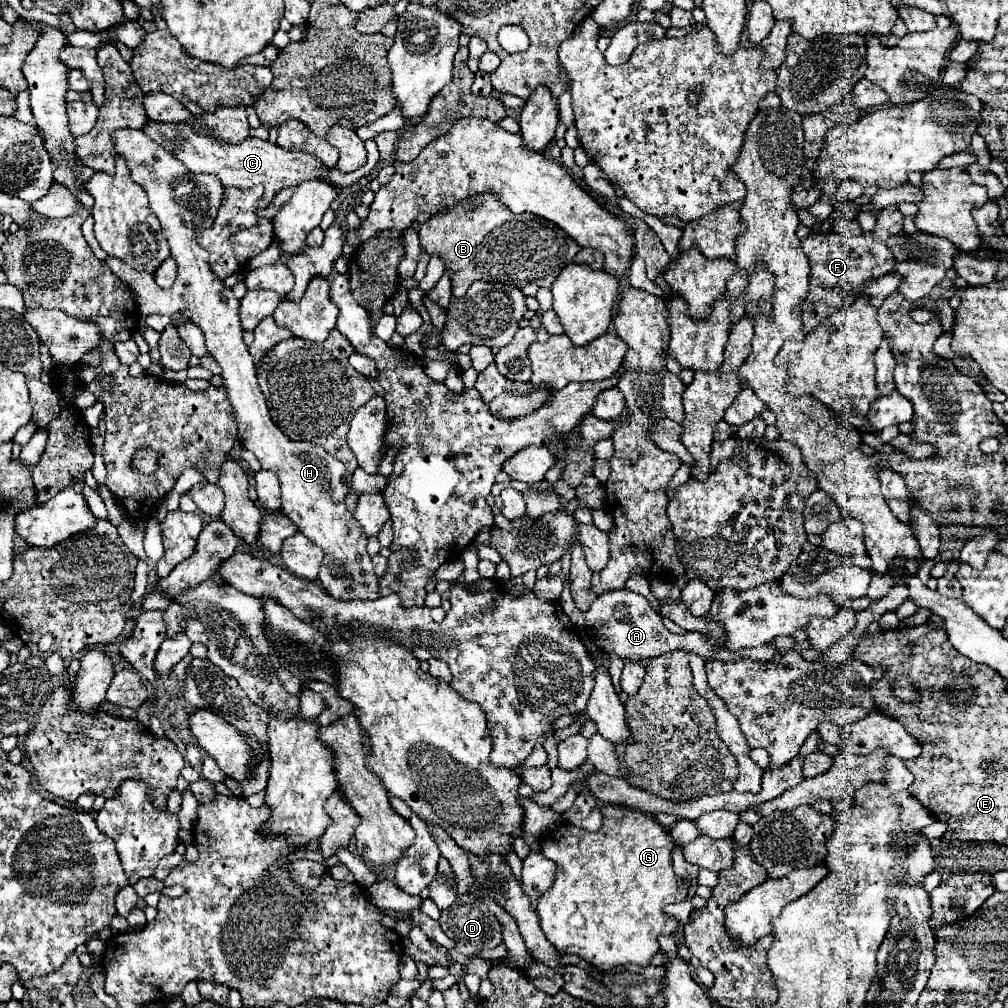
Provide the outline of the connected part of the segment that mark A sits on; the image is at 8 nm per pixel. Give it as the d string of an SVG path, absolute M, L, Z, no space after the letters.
M629 589L609 591L599 595L591 609L585 613L585 629L589 637L593 637L593 643L599 649L605 649L605 653L617 653L621 659L645 659L645 657L659 657L663 653L671 653L677 649L691 651L701 655L703 659L709 659L711 649L717 647L713 641L701 637L701 633L683 633L675 635L661 623L661 617L651 609L649 601L633 593Z

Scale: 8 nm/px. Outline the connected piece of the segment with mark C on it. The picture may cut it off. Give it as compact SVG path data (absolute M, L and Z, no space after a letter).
M169 123L169 127L177 133L179 141L177 139L171 139L175 143L173 147L173 157L179 159L185 169L189 173L211 173L215 175L225 187L237 187L237 189L253 189L257 185L263 185L265 187L265 193L261 197L261 203L263 207L267 207L273 199L273 195L285 187L293 187L293 185L299 185L307 179L319 179L319 169L323 169L325 165L321 165L321 161L317 161L313 155L309 153L303 153L303 151L289 151L289 149L281 149L279 145L273 145L269 141L261 141L261 139L255 139L255 137L249 137L245 139L243 143L235 145L235 143L227 143L227 141L219 141L211 135L203 135L203 133L195 133L193 125L191 123Z

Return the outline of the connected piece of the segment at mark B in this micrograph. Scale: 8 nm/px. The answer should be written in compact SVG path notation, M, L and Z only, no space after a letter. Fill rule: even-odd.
M491 191L473 195L467 201L459 201L457 205L453 205L453 209L433 215L429 223L421 225L419 239L423 251L427 251L429 255L439 255L445 261L445 269L451 277L455 297L463 297L469 285L477 279L501 281L511 287L517 287L525 295L535 295L541 287L549 289L557 275L565 269L565 265L573 263L573 257L579 251L579 245L553 221L537 217L533 213L511 213L511 209L501 203L501 197Z

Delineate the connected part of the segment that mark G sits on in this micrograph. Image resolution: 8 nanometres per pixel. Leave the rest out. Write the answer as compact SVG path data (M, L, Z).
M603 805L601 813L603 827L595 833L575 825L561 825L541 841L545 857L557 863L557 881L537 903L539 923L559 953L575 953L597 967L649 965L651 957L657 953L657 937L661 933L673 935L679 927L679 921L673 915L665 915L663 907L677 903L687 895L685 879L677 877L673 871L671 853L677 847L677 841L643 811Z

